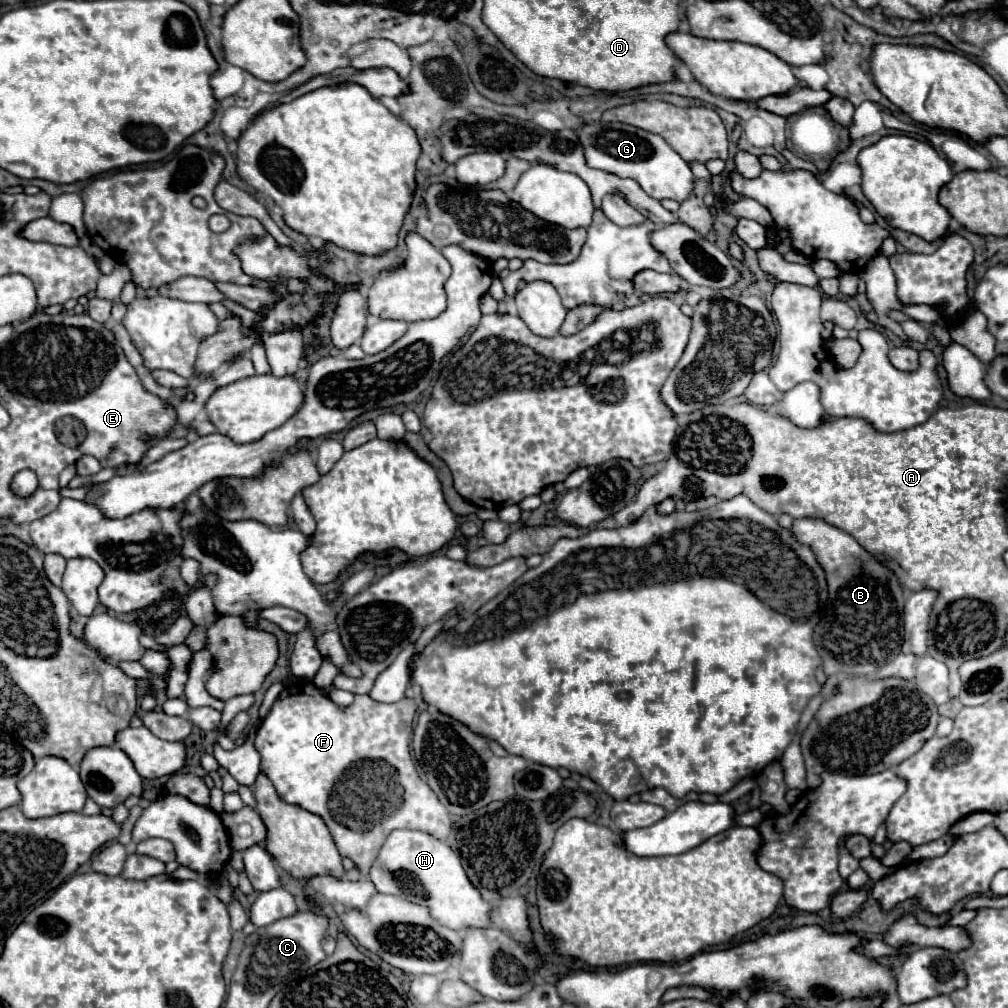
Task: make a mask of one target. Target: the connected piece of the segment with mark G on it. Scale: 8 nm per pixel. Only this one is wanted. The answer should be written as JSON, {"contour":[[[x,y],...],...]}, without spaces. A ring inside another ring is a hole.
{"contour":[[[584,123],[578,131],[580,145],[584,149],[584,157],[588,167],[600,169],[618,177],[634,179],[652,199],[674,199],[684,201],[694,187],[694,175],[684,159],[660,137],[654,133],[648,133],[640,127],[626,125],[626,123]],[[648,145],[650,145],[650,157],[648,157]]]}

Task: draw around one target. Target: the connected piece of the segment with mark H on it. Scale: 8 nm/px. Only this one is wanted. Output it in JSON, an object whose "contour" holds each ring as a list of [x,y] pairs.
{"contour":[[[408,829],[392,831],[368,877],[380,893],[398,895],[410,903],[428,907],[432,919],[448,929],[462,931],[464,927],[492,927],[492,923],[488,923],[488,907],[492,905],[484,901],[480,891],[470,883],[460,857],[450,849],[450,845],[428,833]]]}

